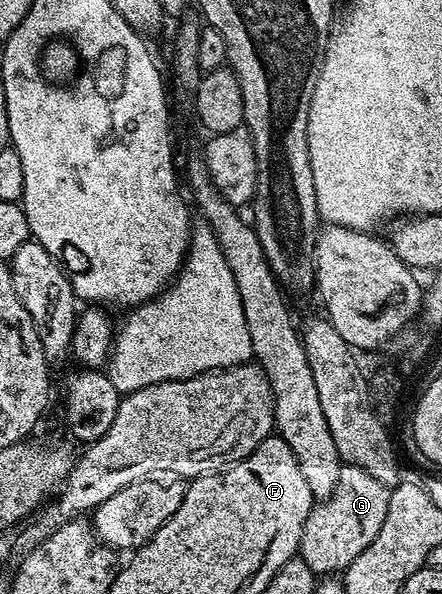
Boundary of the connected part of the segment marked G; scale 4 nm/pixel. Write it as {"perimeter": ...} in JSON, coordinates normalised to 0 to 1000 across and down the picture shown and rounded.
{"perimeter":[[[778,781],[765,798],[765,818],[756,818],[747,838],[708,847],[683,886],[674,941],[692,946],[724,973],[776,965],[853,906],[876,872],[880,827],[880,816],[837,805],[837,798],[810,785]]]}

